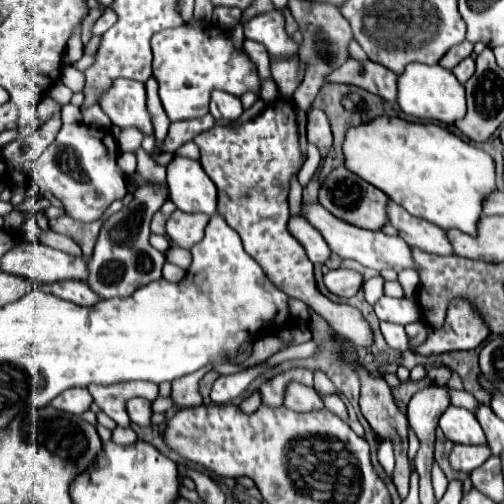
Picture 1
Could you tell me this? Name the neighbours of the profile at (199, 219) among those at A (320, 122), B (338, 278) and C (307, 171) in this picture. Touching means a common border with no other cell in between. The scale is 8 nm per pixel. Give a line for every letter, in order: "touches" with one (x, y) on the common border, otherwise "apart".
A: apart
B: apart
C: apart

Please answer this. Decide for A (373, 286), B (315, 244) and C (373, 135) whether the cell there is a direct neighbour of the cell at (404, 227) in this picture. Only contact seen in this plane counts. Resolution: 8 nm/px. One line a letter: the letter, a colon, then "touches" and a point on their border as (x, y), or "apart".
A: apart
B: apart
C: touches (418, 216)

